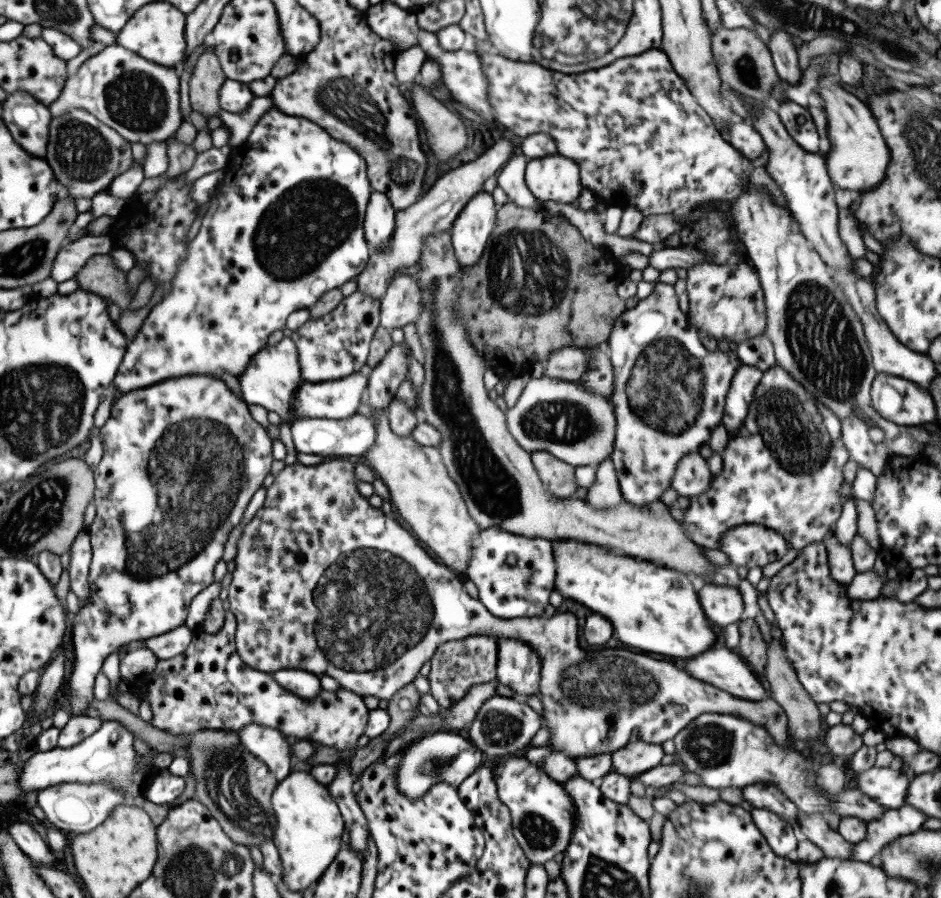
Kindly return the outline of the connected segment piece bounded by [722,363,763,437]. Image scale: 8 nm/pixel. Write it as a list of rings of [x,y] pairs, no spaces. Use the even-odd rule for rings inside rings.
[[[740,363],[733,374],[724,407],[723,424],[730,437],[743,425],[750,405],[753,404],[753,394],[763,377],[763,372],[755,366]]]

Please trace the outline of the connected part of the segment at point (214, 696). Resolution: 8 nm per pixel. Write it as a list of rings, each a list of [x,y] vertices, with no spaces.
[[[229,609],[225,611],[225,621],[218,632],[197,633],[185,653],[169,660],[159,660],[156,669],[149,674],[149,689],[145,692],[153,714],[149,724],[170,734],[184,736],[200,729],[240,731],[254,723],[276,728],[290,739],[310,740],[337,748],[341,760],[334,764],[337,775],[328,790],[338,805],[345,828],[350,832],[349,846],[357,850],[364,863],[369,826],[355,796],[356,776],[347,764],[351,754],[360,748],[356,740],[365,734],[369,710],[364,698],[341,687],[338,692],[322,689],[311,701],[284,690],[272,674],[254,670],[242,661],[234,644],[236,631],[237,620]]]

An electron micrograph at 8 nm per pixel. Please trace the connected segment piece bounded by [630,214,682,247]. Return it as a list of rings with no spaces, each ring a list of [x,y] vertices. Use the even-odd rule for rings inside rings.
[[[670,214],[650,215],[645,217],[644,222],[640,224],[640,229],[630,238],[659,247],[662,241],[665,241],[680,229],[682,229],[682,224]]]

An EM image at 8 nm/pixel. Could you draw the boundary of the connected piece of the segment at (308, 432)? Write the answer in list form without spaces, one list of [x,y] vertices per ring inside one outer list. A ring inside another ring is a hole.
[[[357,412],[355,415],[344,417],[343,419],[331,418],[307,418],[298,419],[291,425],[291,436],[296,451],[304,454],[317,454],[326,457],[362,455],[368,448],[374,446],[376,442],[376,424],[373,423],[373,416]]]

